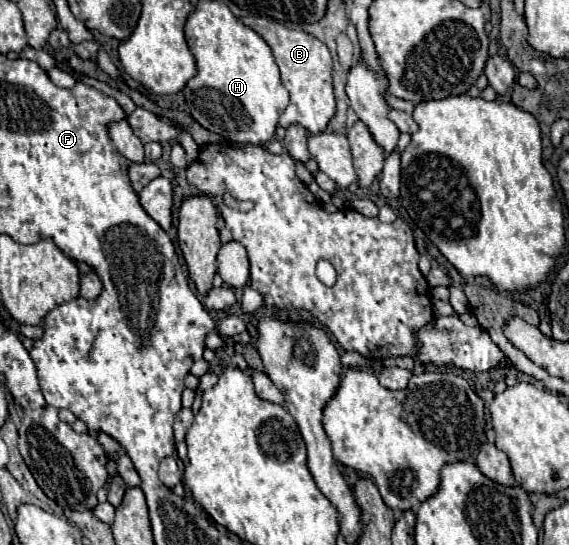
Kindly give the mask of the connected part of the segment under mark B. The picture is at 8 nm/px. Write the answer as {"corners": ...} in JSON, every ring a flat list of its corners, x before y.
{"corners":[[245,16,245,18,241,18,241,22,249,28,253,28,269,44,269,48,273,50,275,62,281,70,283,86,291,94,291,102,289,102,287,110,281,114,279,124,285,128,289,124,301,124,309,130,309,134,323,132,327,128,329,120,335,116,335,96,333,96,333,84,331,84,333,60,331,60,327,46,321,40,317,40,315,36,311,36,307,32,291,30,271,18]]}

